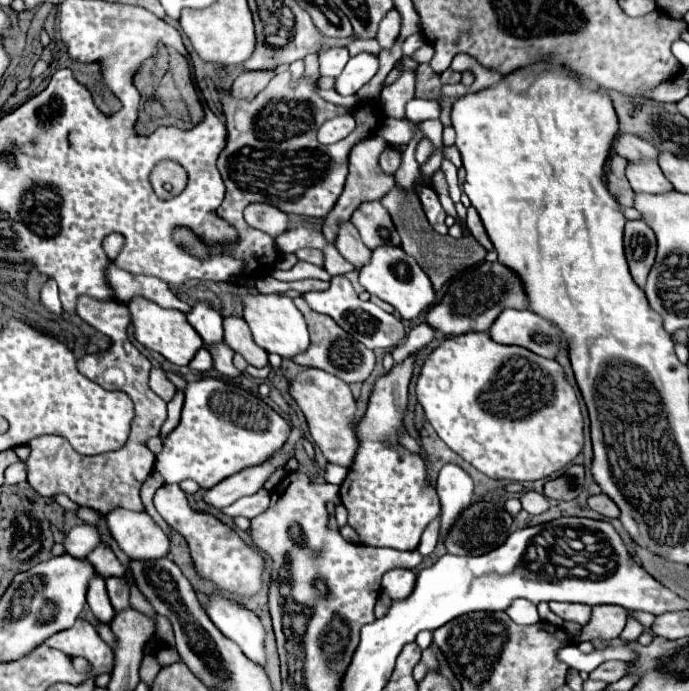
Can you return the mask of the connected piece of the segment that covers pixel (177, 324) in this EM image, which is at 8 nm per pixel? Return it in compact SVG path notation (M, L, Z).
M133 299L133 301L129 301L127 307L131 313L131 323L135 327L135 339L143 347L161 353L167 361L171 361L175 365L189 365L189 361L195 357L195 353L203 347L203 339L189 325L185 313L175 311L175 309L163 309L149 299Z

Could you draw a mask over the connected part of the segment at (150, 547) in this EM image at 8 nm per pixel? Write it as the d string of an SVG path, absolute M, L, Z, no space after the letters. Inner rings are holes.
M115 507L105 517L113 539L129 559L157 559L167 555L169 537L145 511L137 513Z

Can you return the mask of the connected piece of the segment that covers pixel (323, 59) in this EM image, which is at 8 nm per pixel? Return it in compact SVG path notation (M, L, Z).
M335 47L319 53L319 71L321 75L337 77L349 61L349 51L345 47Z

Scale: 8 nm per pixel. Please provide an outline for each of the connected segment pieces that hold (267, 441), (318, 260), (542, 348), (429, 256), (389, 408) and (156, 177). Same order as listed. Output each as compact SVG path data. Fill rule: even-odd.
M217 377L187 383L183 419L163 437L163 451L155 459L155 469L163 475L165 483L193 479L201 489L211 489L241 469L263 463L283 447L291 425L265 401L235 387L235 383Z
M302 248L299 251L295 251L295 255L307 263L313 263L313 265L323 265L323 255L313 248Z
M505 309L489 329L495 343L519 345L541 357L555 359L561 349L561 333L549 321L533 315L533 311Z
M419 173L417 181L413 183L411 189L401 189L399 185L395 185L393 191L389 191L381 199L381 205L389 211L393 225L401 237L401 247L405 249L405 253L413 255L413 259L417 259L417 263L421 263L421 269L429 275L433 287L439 291L453 275L457 275L459 271L463 271L467 267L481 263L485 259L487 251L475 241L473 235L463 237L463 239L447 239L447 237L439 235L437 231L433 231L433 227L427 223L421 201L417 197L417 191L415 191L417 185L431 185L431 179L425 177L423 173Z
M409 355L399 365L395 365L389 373L375 379L373 393L371 393L369 405L367 405L367 413L353 427L357 431L357 439L359 439L357 455L349 467L347 479L341 483L339 495L341 495L341 503L345 505L345 509L349 513L349 527L355 529L355 533L359 535L359 541L363 545L413 551L419 545L423 529L439 513L439 497L437 497L435 487L431 487L425 477L427 471L425 471L425 463L423 463L421 455L411 453L409 449L405 449L399 443L399 433L405 431L403 419L405 419L405 411L407 411L407 395L409 395L409 381L413 377L413 365L415 365L415 357Z
M161 161L151 171L151 185L158 197L168 199L177 196L183 191L187 184L187 173L185 169L175 161ZM169 183L172 189L163 190L163 185Z

